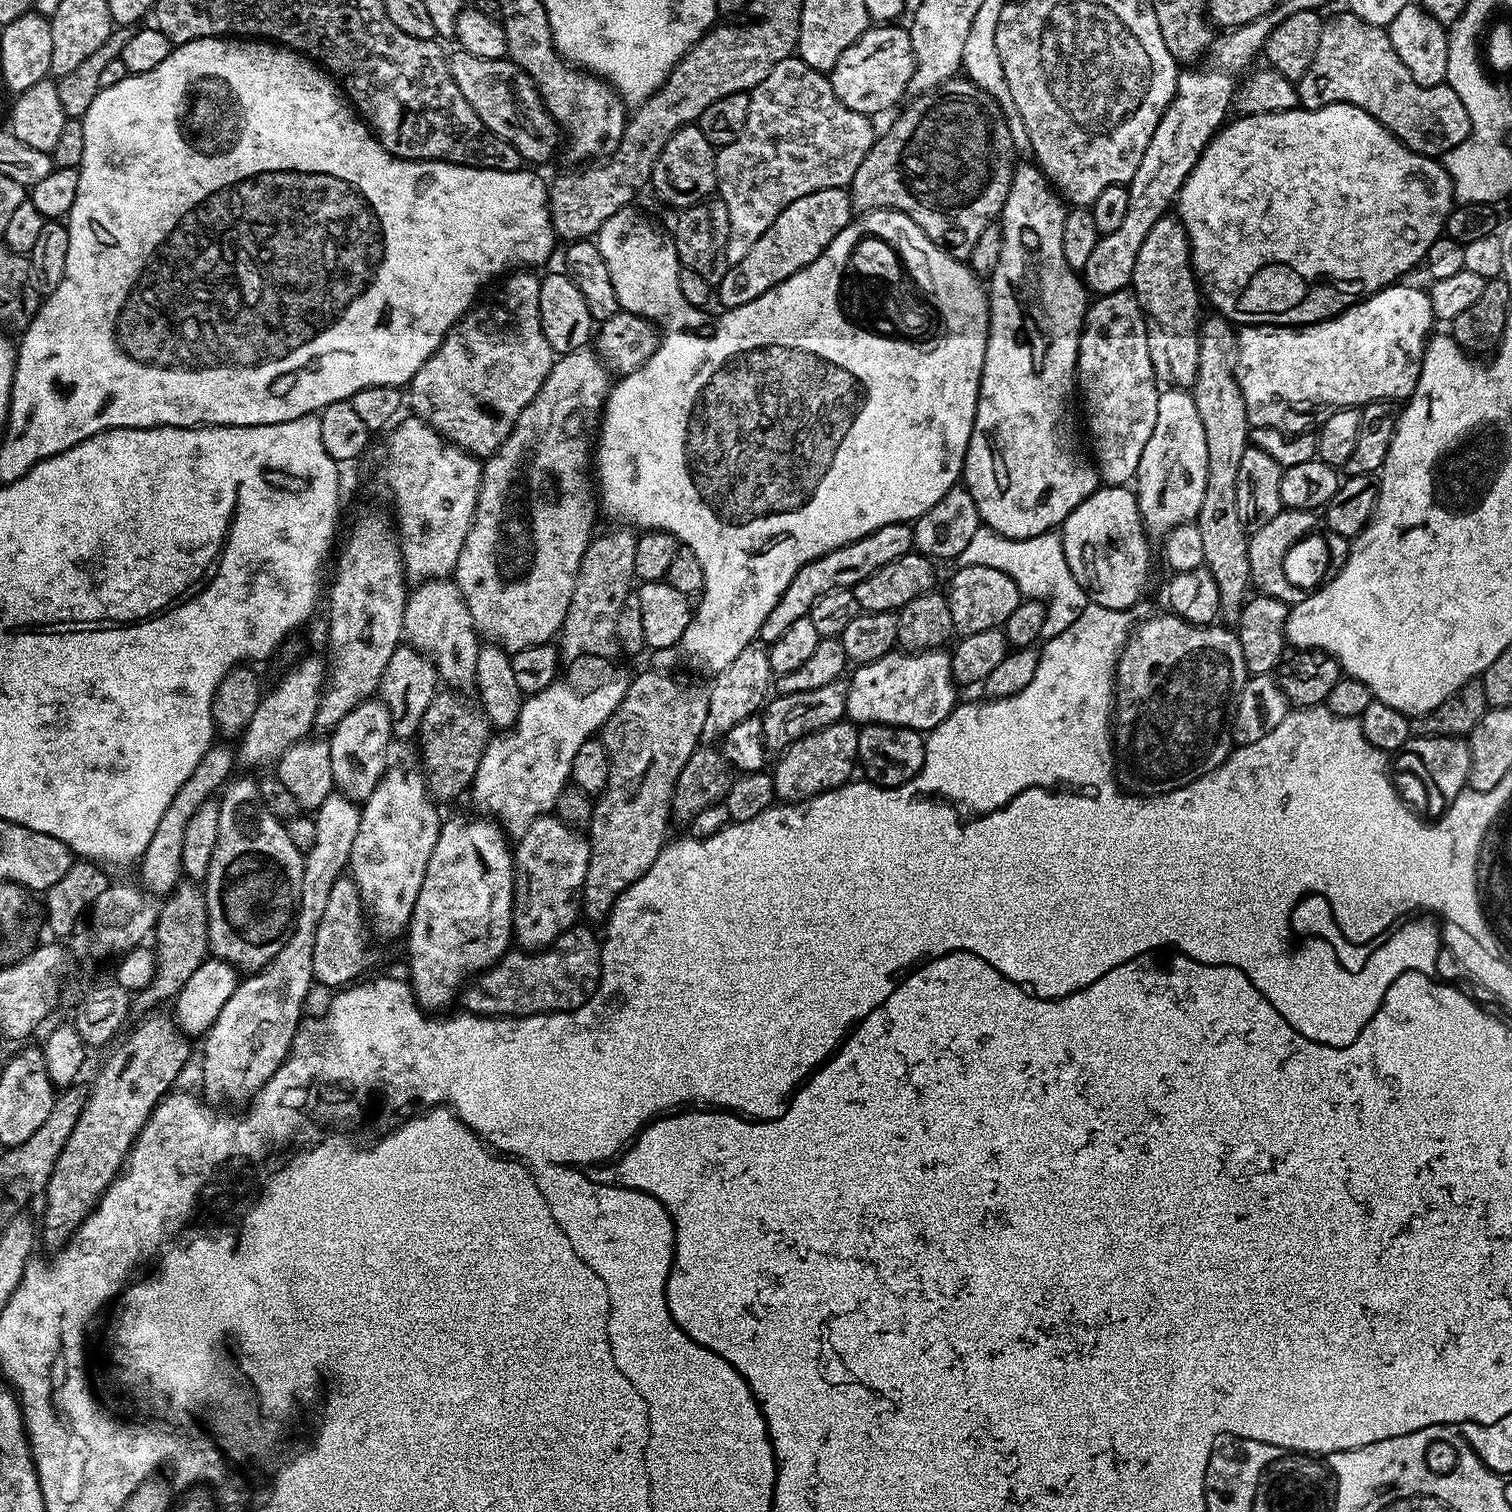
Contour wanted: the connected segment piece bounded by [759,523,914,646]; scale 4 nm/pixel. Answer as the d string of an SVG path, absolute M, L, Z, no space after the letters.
M891 524L858 538L858 542L850 542L838 550L830 550L830 554L814 562L806 562L806 566L802 566L798 574L794 574L790 586L786 586L786 590L778 598L774 610L766 614L766 622L762 622L760 627L759 639L765 645L771 646L778 638L782 638L782 634L786 634L790 626L794 626L794 622L798 622L798 618L811 613L814 602L818 602L822 594L835 588L852 589L858 582L862 582L862 578L870 578L874 570L882 570L882 566L890 566L890 562L902 558L907 552L913 551L913 548L912 524Z

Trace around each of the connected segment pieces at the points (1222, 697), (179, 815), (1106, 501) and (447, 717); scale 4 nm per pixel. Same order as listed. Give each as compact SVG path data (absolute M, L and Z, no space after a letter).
M1153 614L1147 620L1141 620L1132 629L1131 636L1120 651L1120 660L1116 664L1116 703L1114 705L1114 719L1112 725L1112 743L1118 761L1118 780L1129 793L1138 796L1160 796L1163 792L1173 792L1214 770L1234 747L1232 738L1232 719L1236 717L1236 703L1242 694L1244 681L1250 673L1246 662L1242 658L1242 646L1238 642L1235 631L1231 627L1220 628L1211 624L1191 624L1181 618L1165 614Z
M213 742L206 750L206 754L202 754L202 762L194 766L194 774L190 774L190 778L182 782L182 790L178 790L178 794L174 794L174 799L170 801L170 806L166 806L166 814L162 814L161 820L158 821L158 826L154 830L154 838L150 838L150 846L146 846L143 856L138 861L141 880L139 883L145 889L156 894L167 894L182 879L180 863L182 862L182 837L186 834L186 822L190 820L194 810L202 806L202 802L215 797L225 787L226 781L233 775L231 774L232 768L236 767L236 749L231 743Z
M1101 486L1090 498L1086 498L1065 518L1060 541L1066 554L1066 566L1070 566L1070 574L1082 586L1091 603L1106 606L1110 610L1133 608L1141 603L1144 592L1144 579L1148 576L1148 559L1152 552L1148 549L1149 533L1144 527L1144 519L1140 516L1135 491L1128 486Z
M456 690L437 691L422 716L418 731L424 754L425 784L429 795L438 802L456 800L471 789L478 762L482 762L482 754L490 739L490 725L483 711L476 706L471 708L460 695Z

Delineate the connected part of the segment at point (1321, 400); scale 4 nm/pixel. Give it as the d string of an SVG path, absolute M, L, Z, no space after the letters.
M1397 282L1389 284L1388 287L1380 289L1373 296L1368 296L1356 304L1339 312L1326 320L1319 320L1316 324L1305 324L1303 326L1277 326L1275 324L1261 324L1259 326L1244 326L1236 332L1236 351L1234 353L1234 371L1236 382L1242 390L1242 398L1246 402L1248 411L1248 422L1252 428L1277 428L1283 432L1303 432L1306 424L1300 421L1300 415L1308 412L1311 408L1324 408L1323 410L1335 410L1338 408L1360 408L1366 404L1372 404L1375 400L1392 400L1395 398L1400 402L1407 401L1416 388L1416 383L1422 370L1424 361L1424 348L1428 345L1430 337L1433 335L1434 317L1430 298L1423 287L1415 288L1408 282Z

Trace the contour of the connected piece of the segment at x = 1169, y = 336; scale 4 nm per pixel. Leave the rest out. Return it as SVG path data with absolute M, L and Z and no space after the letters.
M1165 214L1158 218L1143 239L1142 246L1138 246L1130 288L1136 293L1136 301L1144 312L1144 324L1148 327L1148 349L1162 369L1163 379L1165 376L1172 380L1168 382L1173 385L1191 389L1198 374L1202 292L1192 267L1188 235L1175 215Z

